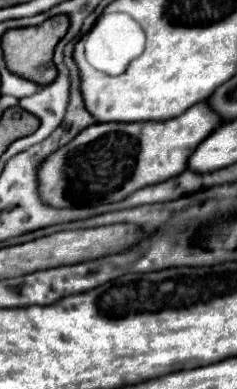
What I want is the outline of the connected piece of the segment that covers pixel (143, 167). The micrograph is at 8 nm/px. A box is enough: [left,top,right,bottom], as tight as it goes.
[36,102,218,208]

